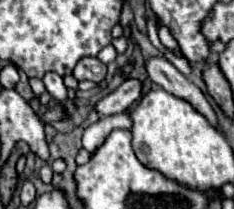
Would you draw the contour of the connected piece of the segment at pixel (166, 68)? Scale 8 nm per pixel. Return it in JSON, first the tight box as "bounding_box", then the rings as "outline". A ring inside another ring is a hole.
{"bounding_box":[146,57,216,127],"outline":[[[150,57],[146,61],[146,71],[148,77],[162,89],[166,89],[168,93],[180,97],[180,99],[188,99],[200,113],[208,115],[208,121],[216,127],[216,115],[212,111],[212,107],[208,105],[206,97],[202,95],[202,91],[190,83],[170,61],[166,61],[164,57]]]}

